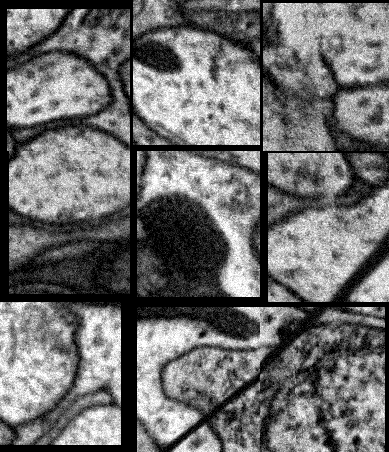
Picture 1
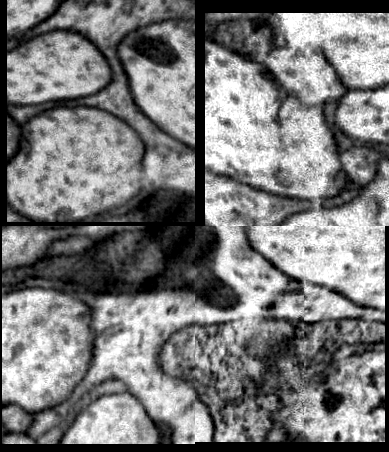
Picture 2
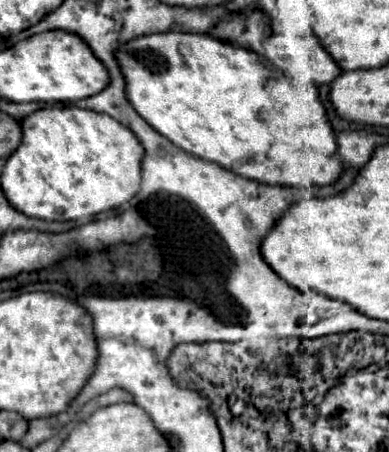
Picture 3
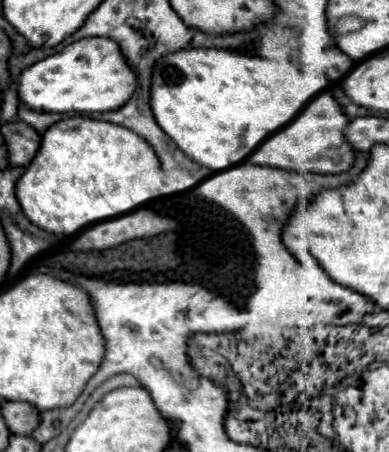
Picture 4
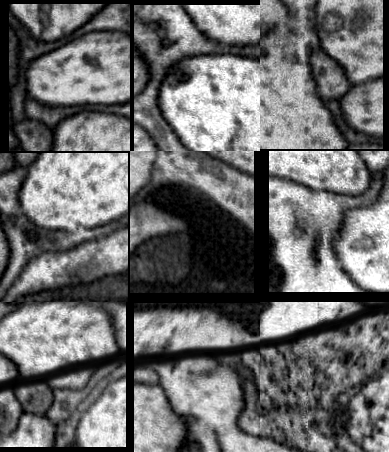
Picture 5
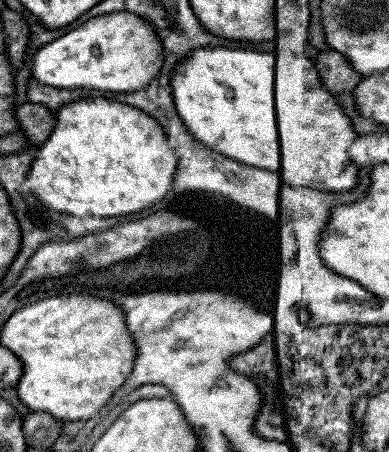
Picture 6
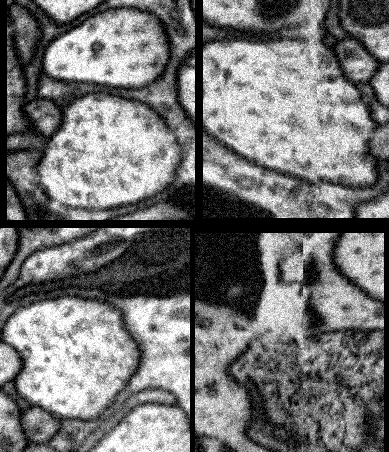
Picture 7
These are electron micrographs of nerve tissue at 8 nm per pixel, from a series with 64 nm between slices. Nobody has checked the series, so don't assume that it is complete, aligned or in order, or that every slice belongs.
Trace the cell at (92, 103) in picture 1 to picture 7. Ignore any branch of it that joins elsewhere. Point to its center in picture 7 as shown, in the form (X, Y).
(117, 49)

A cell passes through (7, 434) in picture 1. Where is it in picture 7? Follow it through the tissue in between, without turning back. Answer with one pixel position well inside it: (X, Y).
(40, 427)

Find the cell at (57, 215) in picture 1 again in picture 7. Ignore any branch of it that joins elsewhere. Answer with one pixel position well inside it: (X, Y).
(111, 152)

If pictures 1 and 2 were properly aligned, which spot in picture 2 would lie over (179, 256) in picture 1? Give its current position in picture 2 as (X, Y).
(167, 243)

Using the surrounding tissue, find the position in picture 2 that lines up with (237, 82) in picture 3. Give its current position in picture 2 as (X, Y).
(247, 94)

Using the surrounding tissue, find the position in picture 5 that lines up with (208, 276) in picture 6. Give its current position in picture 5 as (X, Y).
(195, 280)

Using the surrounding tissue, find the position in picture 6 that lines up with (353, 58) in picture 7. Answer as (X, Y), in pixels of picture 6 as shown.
(340, 71)

